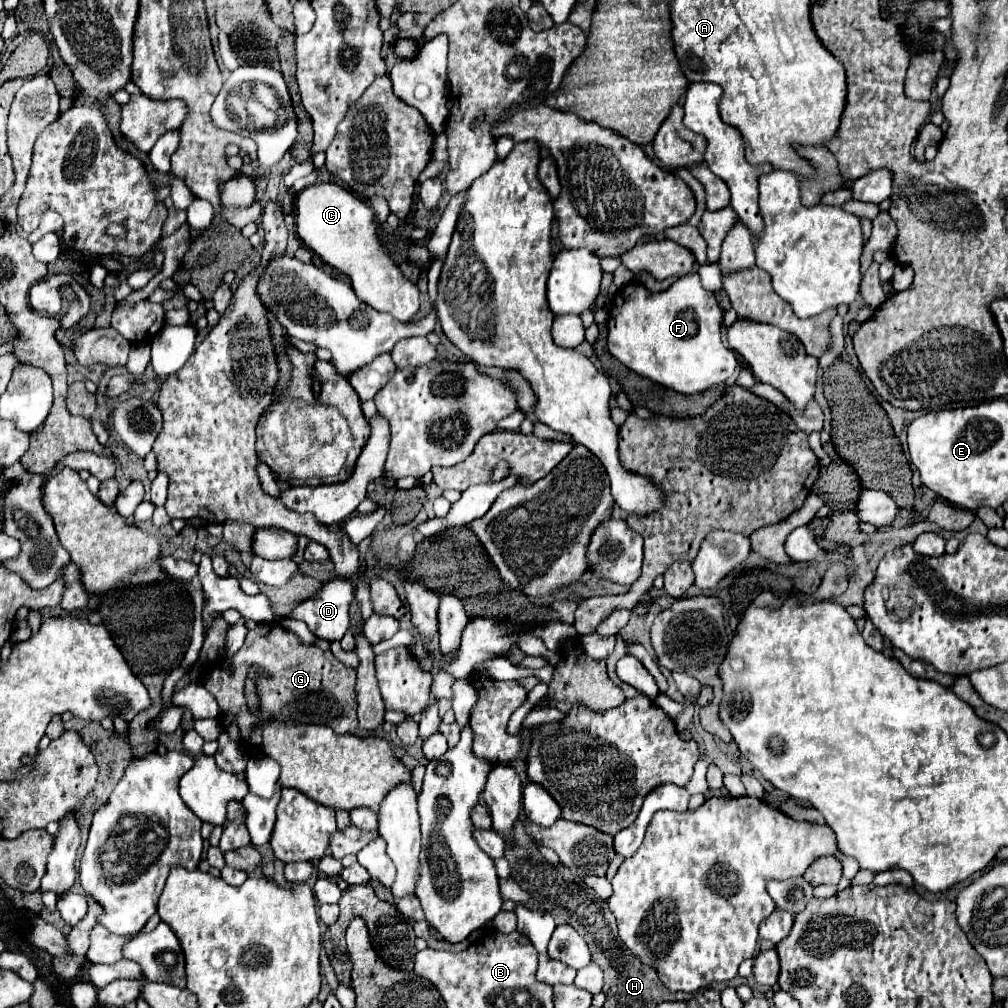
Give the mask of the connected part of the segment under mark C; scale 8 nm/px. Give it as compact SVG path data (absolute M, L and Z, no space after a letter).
M315 183L295 199L297 235L325 263L347 273L353 291L377 311L387 311L395 319L407 323L419 311L419 289L389 259L377 239L377 223L373 209L335 183Z

